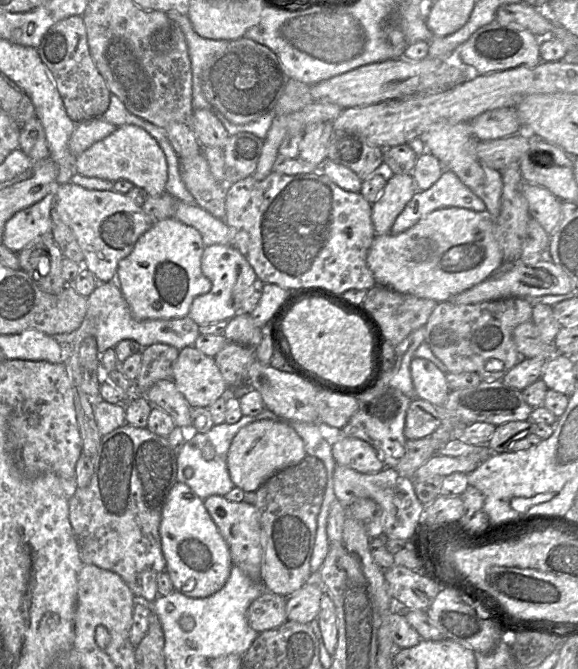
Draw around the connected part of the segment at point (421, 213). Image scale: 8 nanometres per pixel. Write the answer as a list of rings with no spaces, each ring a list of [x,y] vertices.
[[[444,169],[431,187],[414,193],[389,233],[397,235],[404,232],[430,212],[446,207],[459,207],[476,212],[486,210],[484,202],[465,186],[456,174]]]

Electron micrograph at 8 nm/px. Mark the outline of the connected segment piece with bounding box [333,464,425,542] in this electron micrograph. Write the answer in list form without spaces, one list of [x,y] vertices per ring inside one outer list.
[[[336,464],[333,472],[333,486],[336,498],[345,507],[349,507],[360,498],[374,500],[382,509],[385,538],[409,540],[410,542],[418,538],[425,505],[415,494],[412,478],[399,475],[394,468],[385,467],[378,473],[363,474]]]

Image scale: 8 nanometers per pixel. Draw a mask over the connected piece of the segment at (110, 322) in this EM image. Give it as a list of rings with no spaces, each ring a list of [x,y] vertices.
[[[107,282],[98,283],[94,291],[87,297],[87,312],[79,328],[69,334],[52,337],[57,342],[61,342],[63,350],[73,349],[79,352],[81,342],[92,336],[97,341],[99,355],[102,355],[107,349],[114,348],[122,340],[134,340],[143,349],[152,344],[162,343],[174,346],[180,351],[185,347],[194,346],[199,335],[199,325],[188,316],[173,319],[136,320],[118,284]]]

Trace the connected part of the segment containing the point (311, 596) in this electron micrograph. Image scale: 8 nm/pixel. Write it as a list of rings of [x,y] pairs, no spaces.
[[[310,581],[287,597],[287,621],[308,624],[316,619],[323,593],[324,588],[318,581]]]

